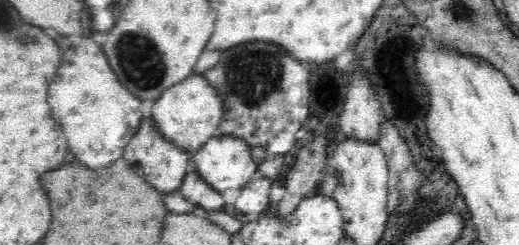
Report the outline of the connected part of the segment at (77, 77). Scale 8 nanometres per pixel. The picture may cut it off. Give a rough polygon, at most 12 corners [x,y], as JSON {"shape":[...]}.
{"shape":[[102,39],[63,50],[47,99],[91,169],[144,122]]}

